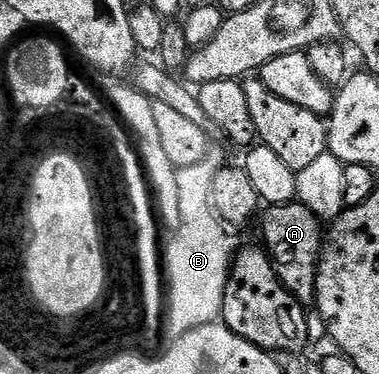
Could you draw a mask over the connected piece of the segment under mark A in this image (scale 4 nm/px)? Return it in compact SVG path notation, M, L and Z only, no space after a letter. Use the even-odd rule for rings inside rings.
M297 202L276 204L265 209L266 225L262 232L266 235L265 247L272 253L274 269L280 282L304 306L315 303L318 255L322 253L324 224L308 210L308 206Z

